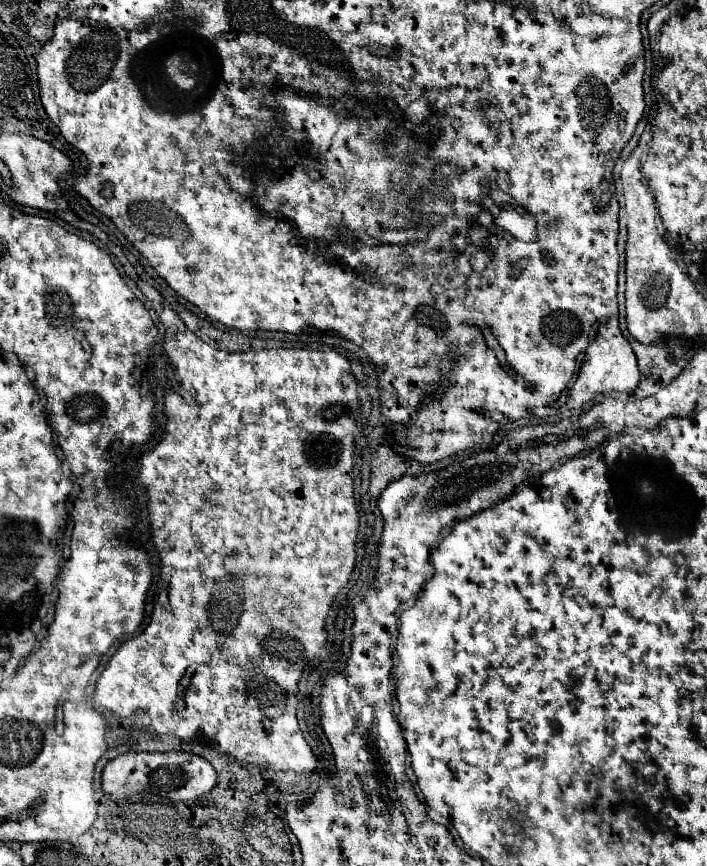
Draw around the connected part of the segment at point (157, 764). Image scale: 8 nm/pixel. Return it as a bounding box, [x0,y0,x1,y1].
[102,752,218,800]

